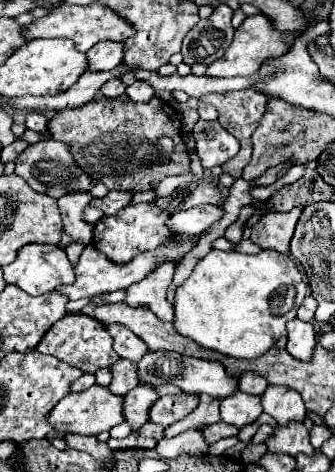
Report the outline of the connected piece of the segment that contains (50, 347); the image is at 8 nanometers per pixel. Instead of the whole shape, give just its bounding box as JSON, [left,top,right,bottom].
[36,314,118,374]

